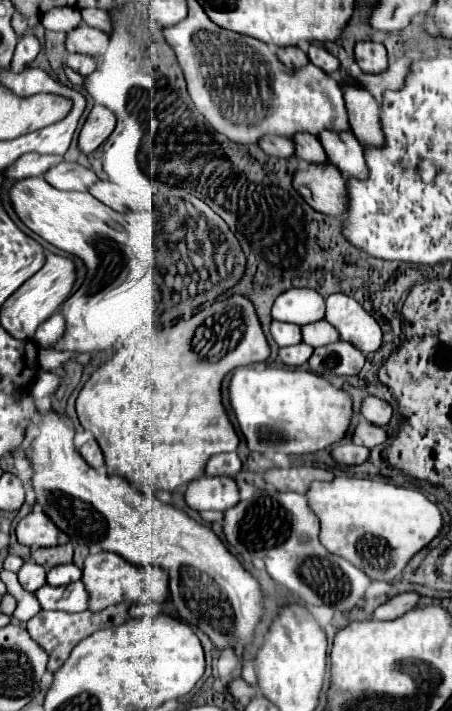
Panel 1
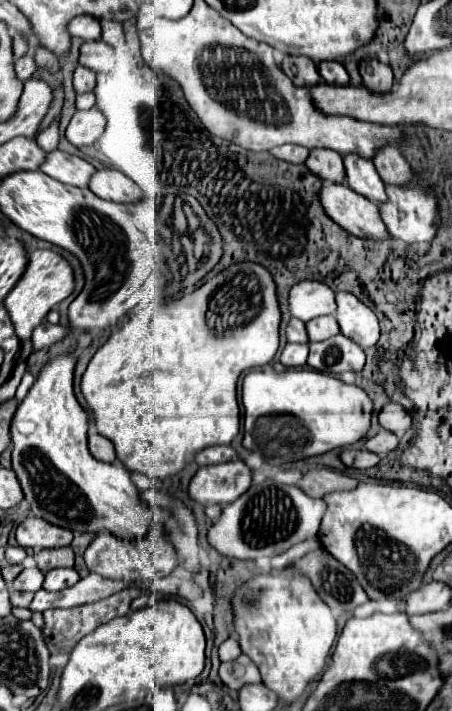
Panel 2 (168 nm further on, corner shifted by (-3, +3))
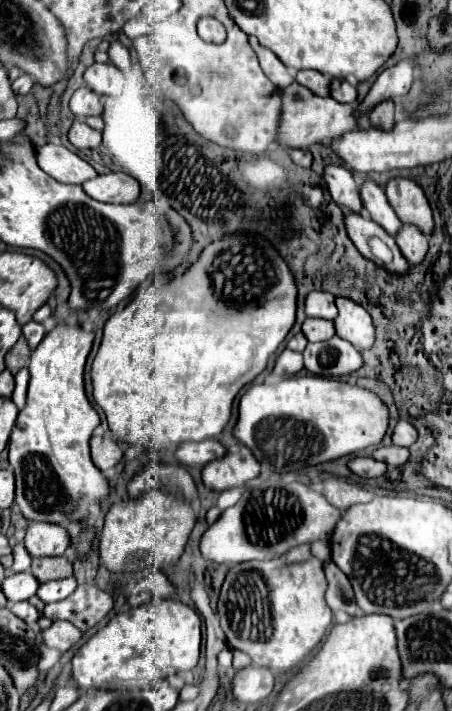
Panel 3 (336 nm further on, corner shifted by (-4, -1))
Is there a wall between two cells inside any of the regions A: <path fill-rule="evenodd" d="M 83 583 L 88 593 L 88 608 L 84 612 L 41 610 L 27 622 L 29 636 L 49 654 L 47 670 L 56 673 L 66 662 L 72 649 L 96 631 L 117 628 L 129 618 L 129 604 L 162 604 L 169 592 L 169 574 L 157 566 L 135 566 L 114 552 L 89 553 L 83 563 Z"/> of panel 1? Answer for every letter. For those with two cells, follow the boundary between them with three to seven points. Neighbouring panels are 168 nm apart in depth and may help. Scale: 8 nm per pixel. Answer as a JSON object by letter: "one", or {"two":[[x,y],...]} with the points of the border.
{"A":{"two":[[128,604],[120,602],[97,612],[87,610]]}}

